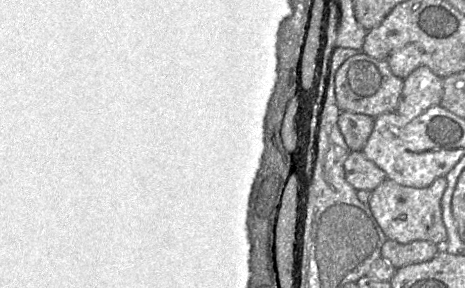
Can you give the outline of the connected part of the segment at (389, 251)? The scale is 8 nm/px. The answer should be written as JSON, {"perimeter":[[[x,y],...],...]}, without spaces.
{"perimeter":[[[387,240],[381,248],[381,256],[396,269],[433,259],[443,247],[429,241],[399,243]]]}

